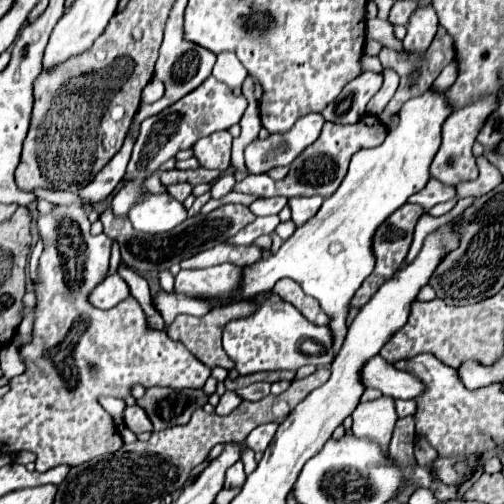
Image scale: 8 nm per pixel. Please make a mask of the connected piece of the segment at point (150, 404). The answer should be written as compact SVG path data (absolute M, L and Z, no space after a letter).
M150 387L138 403L150 413L154 431L162 431L174 425L184 425L190 415L208 403L204 389L170 389L170 387Z

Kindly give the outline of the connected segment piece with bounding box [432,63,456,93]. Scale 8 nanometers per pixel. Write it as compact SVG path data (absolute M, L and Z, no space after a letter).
M450 63L450 65L438 75L438 79L434 81L432 89L434 89L436 93L442 93L442 91L446 91L446 89L454 83L454 79L456 79L456 63Z

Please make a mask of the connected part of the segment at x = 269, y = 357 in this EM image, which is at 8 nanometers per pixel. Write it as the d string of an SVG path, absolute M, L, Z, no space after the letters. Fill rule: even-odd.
M264 291L258 293L256 297L248 299L250 303L256 303L256 311L250 313L248 317L232 319L224 325L222 331L222 341L224 341L224 351L228 357L234 361L234 369L240 375L250 375L256 371L274 371L274 369L300 369L306 363L312 363L316 367L326 367L332 363L332 333L328 327L318 327L290 303L282 301L274 291ZM312 339L320 343L320 353L318 355L304 355L300 351L300 345Z

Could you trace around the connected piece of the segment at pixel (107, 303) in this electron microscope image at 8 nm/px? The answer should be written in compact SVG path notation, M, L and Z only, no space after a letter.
M112 273L94 289L94 293L90 295L90 301L98 309L110 309L118 305L122 299L126 299L128 295L130 295L128 283L118 273Z

